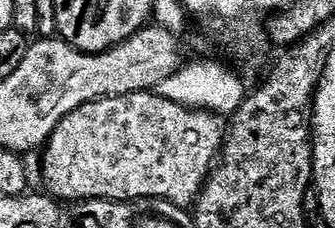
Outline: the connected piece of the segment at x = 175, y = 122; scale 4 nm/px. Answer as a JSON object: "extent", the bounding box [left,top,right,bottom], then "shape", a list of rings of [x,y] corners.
{"extent":[42,91,227,210],"shape":[[[157,91],[137,92],[136,94],[124,94],[113,96],[103,100],[93,100],[72,110],[65,116],[51,134],[44,145],[46,153],[42,156],[42,180],[46,183],[45,191],[55,201],[70,200],[69,202],[81,202],[84,200],[166,200],[169,204],[175,204],[183,210],[189,209],[197,200],[202,188],[210,178],[210,173],[215,167],[222,150],[222,141],[226,139],[227,121],[217,112],[208,112],[200,108],[188,108],[185,104],[164,98]]]}

